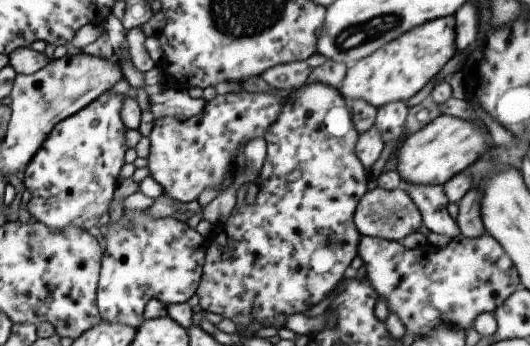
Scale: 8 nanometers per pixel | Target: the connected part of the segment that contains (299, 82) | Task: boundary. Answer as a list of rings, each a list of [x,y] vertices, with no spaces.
[[[297,61],[268,68],[260,77],[273,89],[293,91],[305,86],[311,71],[305,61]]]

